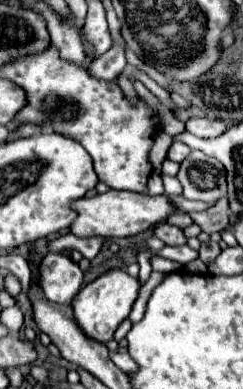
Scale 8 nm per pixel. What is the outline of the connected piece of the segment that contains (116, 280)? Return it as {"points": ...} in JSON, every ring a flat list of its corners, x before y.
{"points":[[110,269,104,275,100,275,96,281,84,285,76,301,72,303,74,317,82,327,82,331,100,343,108,343,114,337,114,331,118,329,118,325,130,315,132,305,138,299,140,287,142,287,140,279,130,277,124,269]]}

